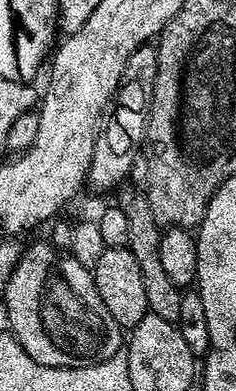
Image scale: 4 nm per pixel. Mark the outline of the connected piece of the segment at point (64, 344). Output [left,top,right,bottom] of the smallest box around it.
[19,240,123,366]

